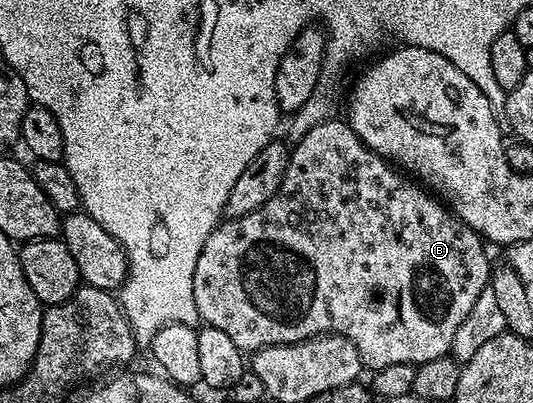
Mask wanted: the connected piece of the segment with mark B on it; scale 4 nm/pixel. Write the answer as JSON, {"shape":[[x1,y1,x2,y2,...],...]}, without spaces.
{"shape":[[336,120,318,123,304,139,294,145,288,154,282,187,274,191,274,199,258,207,258,211,250,211,250,215,221,220,210,239,206,239,206,247,202,247,202,255,198,255,198,267,194,267,194,303,198,307,198,315,205,326,218,327,218,331,230,335,234,347,241,351,265,349,267,345,292,345,310,337,335,335,354,342,361,366,368,368,369,365,372,371,390,367,394,363,420,366,427,361,438,360,451,350,458,327,469,315,482,289,490,285,490,264,488,253,484,250,485,242,480,234,445,208,431,192,425,191,415,180,397,171,373,149,367,149,347,120]]}

